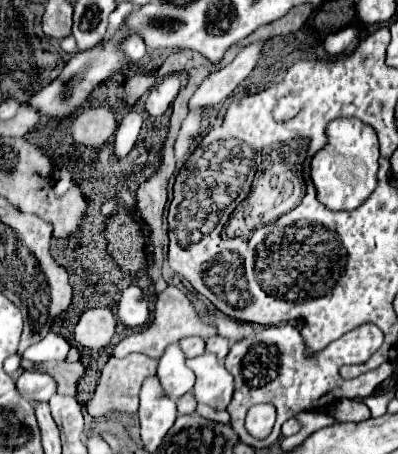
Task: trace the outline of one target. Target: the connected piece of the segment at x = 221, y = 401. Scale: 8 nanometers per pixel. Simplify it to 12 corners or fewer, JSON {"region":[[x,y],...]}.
{"region":[[218,356],[186,360],[196,400],[226,410],[234,380]]}

